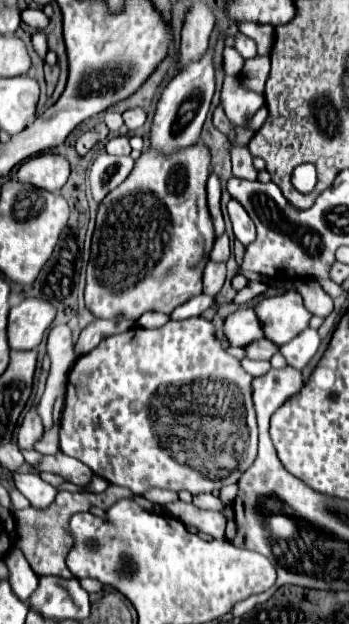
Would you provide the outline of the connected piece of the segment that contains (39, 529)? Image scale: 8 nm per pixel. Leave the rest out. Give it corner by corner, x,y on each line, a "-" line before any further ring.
110,485
106,491
102,493
70,493
70,491
60,491
58,497
54,499
54,503
50,503
46,509
22,509
16,511
16,523
18,523
18,539
16,539
16,547
20,547
20,551
24,553
26,561
30,563
32,571
40,577
44,575
58,575
58,577
72,577
72,573
66,569
64,557
72,546
73,539
68,533
68,521
70,513
76,511
90,511
90,507
98,507
108,511
110,505
114,505
120,499
128,499
132,497
132,493
128,489
122,489
118,485

